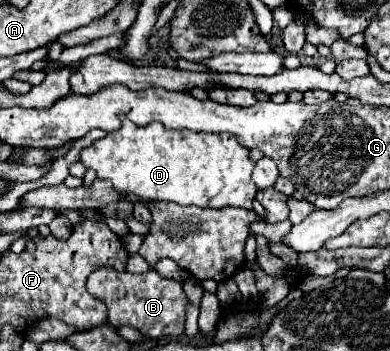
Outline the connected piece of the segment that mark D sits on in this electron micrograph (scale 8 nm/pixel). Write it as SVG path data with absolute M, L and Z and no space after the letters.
M123 121L123 127L107 133L103 139L97 139L93 145L81 149L79 163L97 173L97 179L107 179L113 183L115 191L135 195L143 201L173 201L177 205L197 205L221 209L225 205L251 209L251 201L257 193L257 187L251 181L253 161L249 159L249 149L237 145L237 139L229 133L195 133L189 129L173 131L165 129L161 123L153 121L145 127Z

